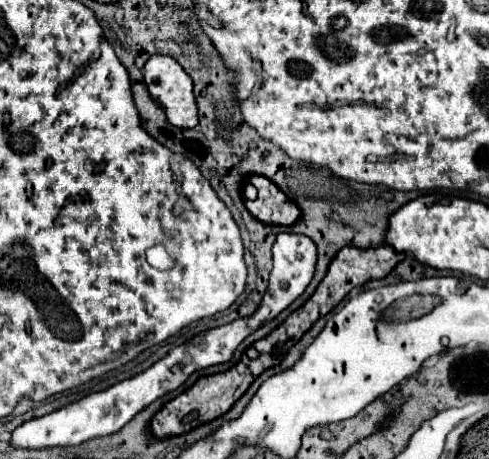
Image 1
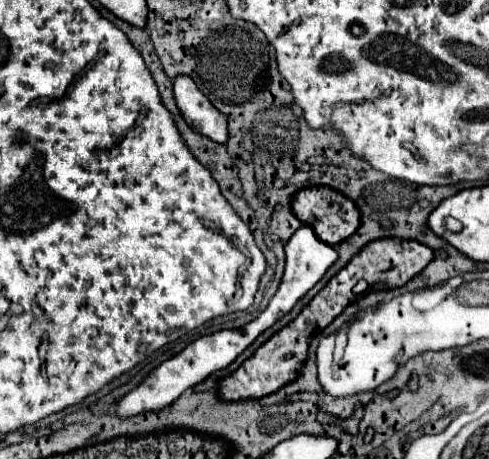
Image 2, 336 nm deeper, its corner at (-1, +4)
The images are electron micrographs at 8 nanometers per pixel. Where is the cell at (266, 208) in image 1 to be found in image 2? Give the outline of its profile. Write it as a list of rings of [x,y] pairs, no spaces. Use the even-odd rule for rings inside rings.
[[[307,187],[307,189],[301,189],[299,193],[293,195],[291,209],[293,209],[295,217],[303,225],[313,227],[315,235],[321,241],[329,243],[329,245],[337,245],[337,243],[345,241],[359,227],[359,209],[353,205],[351,199],[343,197],[341,193],[337,193],[337,191],[329,189],[329,187]]]

